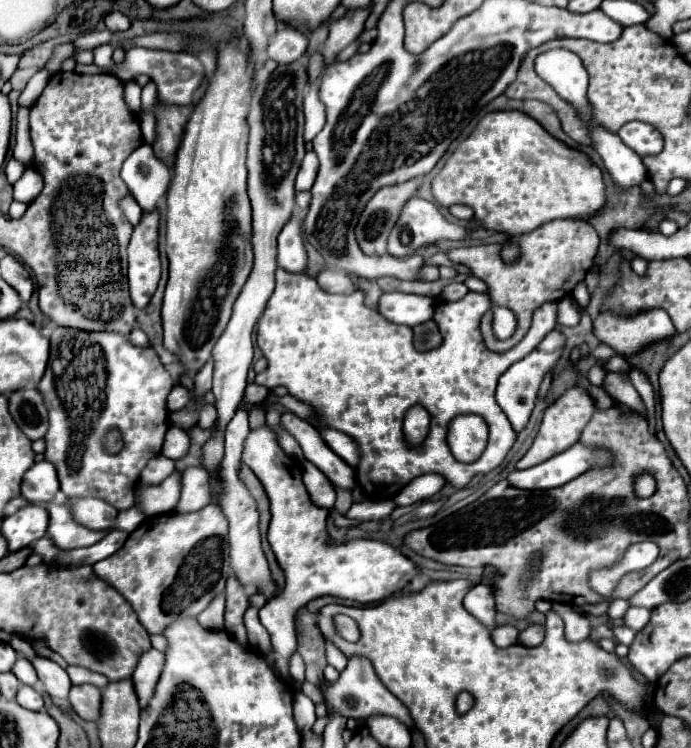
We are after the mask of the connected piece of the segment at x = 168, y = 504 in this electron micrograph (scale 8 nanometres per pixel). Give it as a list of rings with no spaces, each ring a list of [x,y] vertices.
[[[173,471],[163,483],[141,489],[139,507],[147,517],[163,515],[163,513],[173,511],[173,507],[179,501],[179,495],[181,495],[181,473]]]

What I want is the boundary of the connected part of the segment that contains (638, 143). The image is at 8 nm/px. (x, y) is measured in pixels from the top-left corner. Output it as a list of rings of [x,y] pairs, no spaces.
[[[625,123],[617,134],[640,156],[658,154],[663,149],[662,136],[647,123]]]

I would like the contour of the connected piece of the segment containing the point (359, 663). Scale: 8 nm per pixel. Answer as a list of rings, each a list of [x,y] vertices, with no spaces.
[[[361,657],[349,659],[349,663],[347,663],[345,671],[341,673],[341,677],[335,683],[329,683],[329,687],[325,691],[325,697],[329,699],[333,709],[343,717],[363,719],[365,721],[369,715],[389,715],[389,717],[399,719],[411,731],[415,731],[415,723],[409,715],[409,709],[401,701],[397,701],[395,695],[391,695],[381,685],[381,681],[377,679],[377,675],[375,675],[375,671],[373,671],[373,667],[367,659],[361,659]]]

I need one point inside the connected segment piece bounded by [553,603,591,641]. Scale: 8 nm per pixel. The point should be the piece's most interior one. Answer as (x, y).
(576, 625)

